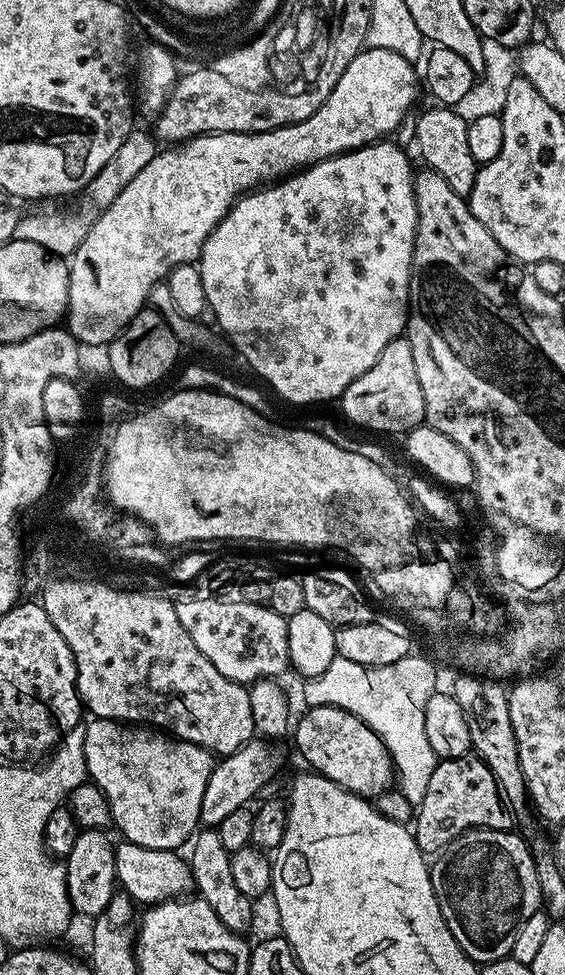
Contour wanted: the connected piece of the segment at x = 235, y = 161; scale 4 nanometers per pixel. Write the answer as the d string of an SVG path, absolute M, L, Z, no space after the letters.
M365 47L350 62L350 66L346 67L346 71L342 73L342 78L338 79L338 84L334 86L334 90L330 90L330 96L326 98L326 102L315 110L310 118L306 118L300 124L286 125L278 129L272 129L269 132L258 133L207 133L204 136L193 136L190 140L177 143L175 146L168 146L165 150L157 151L154 162L148 162L138 174L131 178L129 184L114 200L110 203L108 209L100 213L100 216L90 226L89 232L82 239L81 245L78 246L76 252L70 257L68 266L68 277L70 278L70 290L68 291L68 310L66 313L66 327L76 343L81 346L87 344L101 344L107 346L123 332L125 326L129 324L133 318L148 304L148 295L154 285L161 283L168 277L179 264L190 264L199 261L200 251L206 242L206 238L218 226L218 222L222 222L222 218L226 218L226 214L232 209L237 199L261 186L267 186L277 180L284 179L294 172L301 171L310 167L311 164L317 164L323 160L329 160L332 156L340 156L343 152L352 152L356 148L361 148L367 144L375 144L385 138L391 137L392 131L403 122L408 116L408 111L412 108L412 103L416 100L416 95L422 92L422 84L418 79L418 72L414 69L413 61L402 58L402 54L398 54L394 50L382 50L381 48Z

